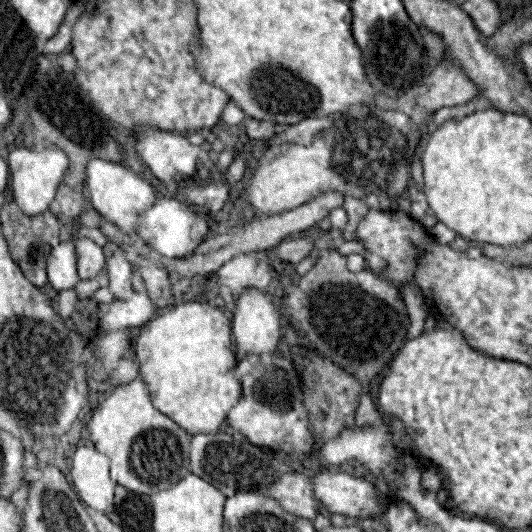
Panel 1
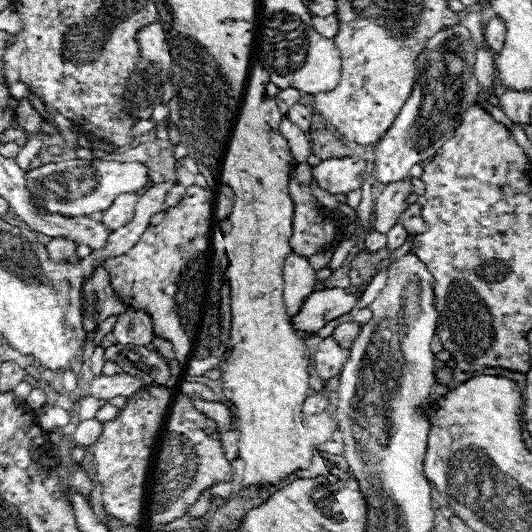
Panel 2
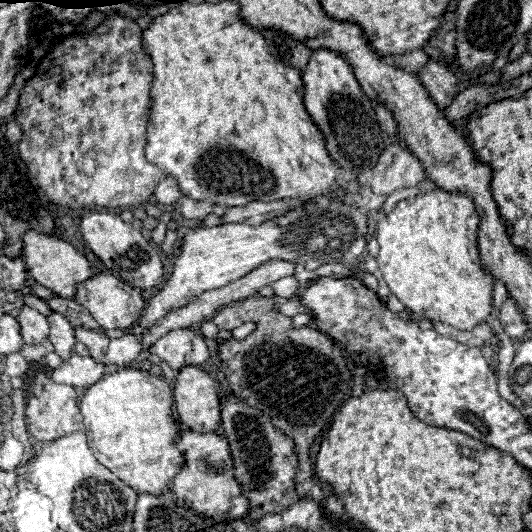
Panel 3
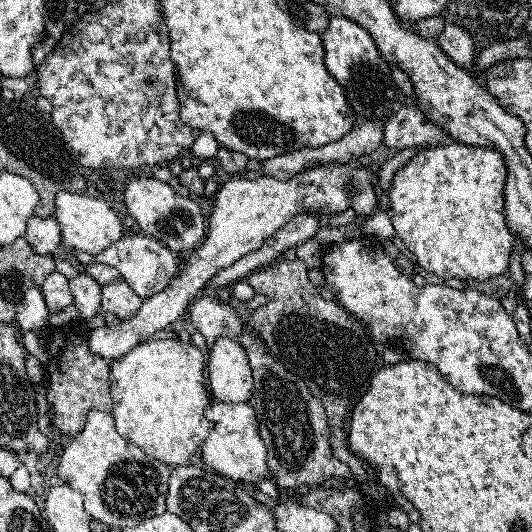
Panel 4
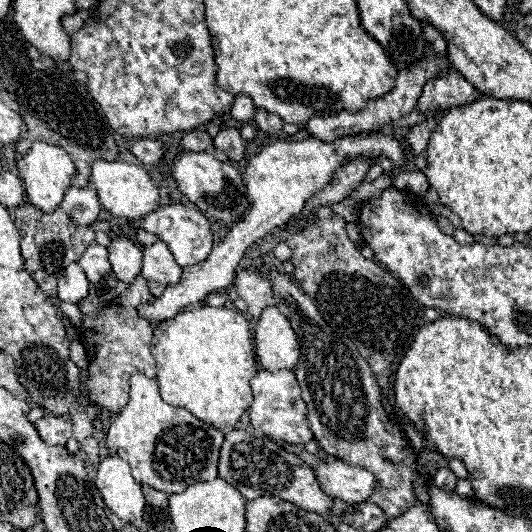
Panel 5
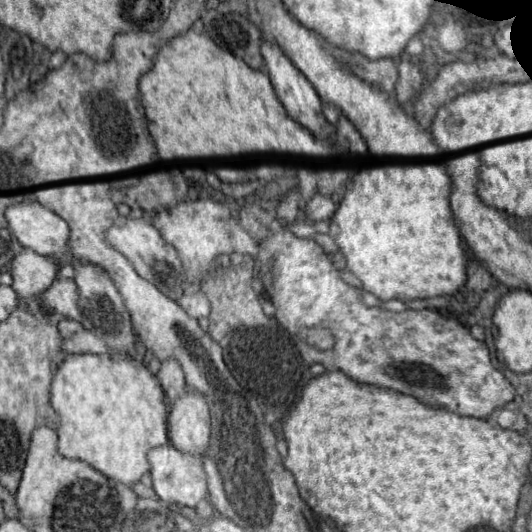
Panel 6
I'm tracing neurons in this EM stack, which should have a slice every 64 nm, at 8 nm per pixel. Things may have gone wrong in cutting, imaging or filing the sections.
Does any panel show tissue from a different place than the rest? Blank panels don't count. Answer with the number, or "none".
2

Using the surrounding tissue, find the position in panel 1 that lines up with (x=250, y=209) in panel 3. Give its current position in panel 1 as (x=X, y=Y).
(x=303, y=127)

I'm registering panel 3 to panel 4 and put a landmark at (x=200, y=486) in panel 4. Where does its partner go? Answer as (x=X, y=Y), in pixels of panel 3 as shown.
(x=169, y=517)

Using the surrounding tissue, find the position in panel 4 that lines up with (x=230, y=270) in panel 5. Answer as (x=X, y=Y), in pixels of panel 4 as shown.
(x=187, y=305)

